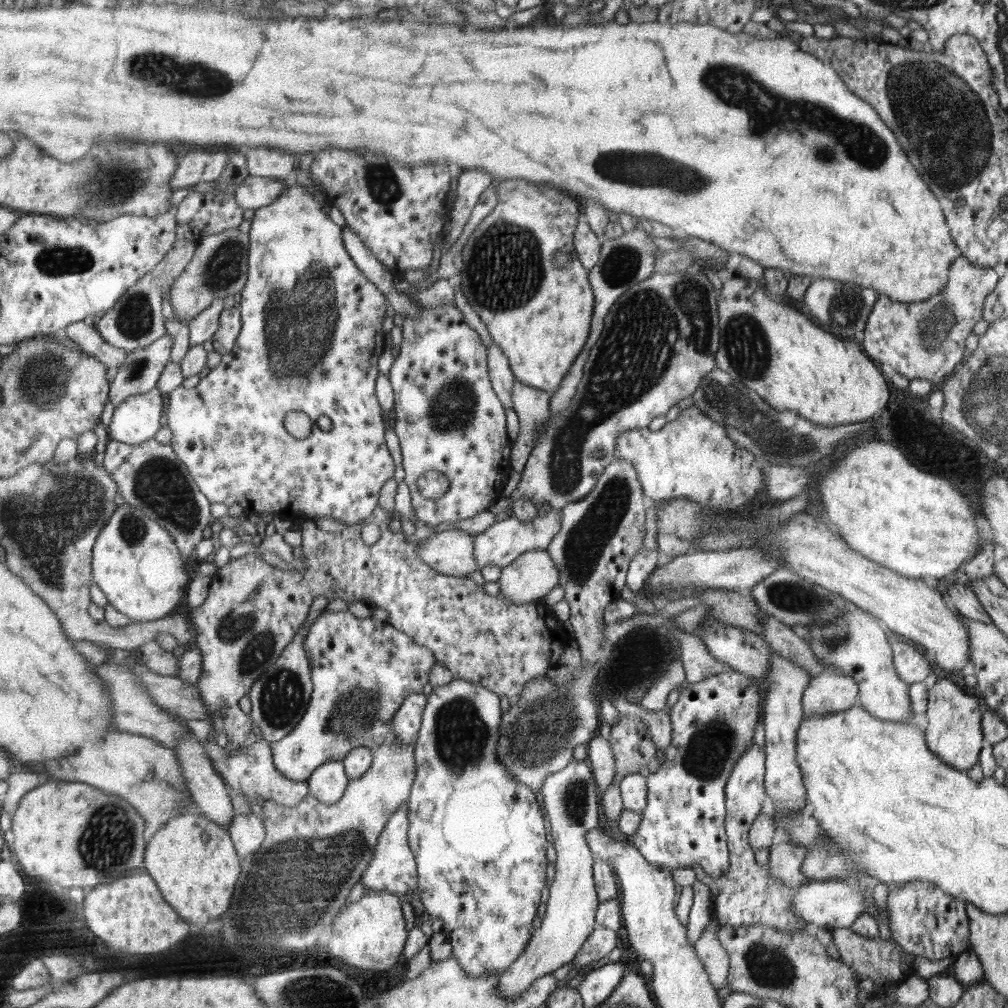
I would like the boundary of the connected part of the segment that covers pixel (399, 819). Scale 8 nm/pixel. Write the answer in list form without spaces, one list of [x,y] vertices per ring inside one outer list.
[[[404,802],[399,810],[388,819],[387,826],[384,827],[383,833],[379,836],[379,843],[375,849],[375,856],[370,862],[370,866],[363,873],[364,892],[368,891],[385,891],[388,893],[405,894],[411,893],[414,888],[418,887],[418,862],[412,852],[410,845],[410,809]]]

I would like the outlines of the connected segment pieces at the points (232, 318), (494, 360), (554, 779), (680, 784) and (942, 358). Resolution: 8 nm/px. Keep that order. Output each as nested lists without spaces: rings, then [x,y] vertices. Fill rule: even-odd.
[[[239,307],[224,309],[220,313],[220,325],[211,338],[214,350],[221,356],[229,353],[235,346],[242,328],[242,312]]]
[[[494,342],[492,345],[488,345],[488,361],[490,364],[489,376],[492,384],[495,385],[495,391],[499,393],[504,407],[514,410],[512,408],[512,387],[517,379],[511,370],[506,354]]]
[[[573,763],[563,770],[547,777],[541,792],[550,822],[550,836],[553,837],[555,850],[555,875],[552,879],[546,913],[540,927],[532,934],[527,950],[520,958],[500,973],[499,990],[504,997],[516,999],[524,994],[536,980],[553,974],[564,964],[574,962],[580,947],[590,938],[592,931],[598,928],[595,919],[599,908],[598,890],[595,888],[594,861],[595,855],[587,842],[587,832],[598,826],[598,794],[596,784],[585,763]]]
[[[727,669],[700,682],[686,683],[678,702],[668,708],[671,740],[661,752],[661,766],[647,778],[647,806],[641,811],[642,820],[632,836],[632,844],[652,864],[666,870],[697,867],[707,870],[717,879],[727,874],[731,863],[728,837],[724,834],[724,786],[744,752],[754,745],[752,738],[756,724],[761,722],[762,710],[762,690],[756,684],[756,677],[750,678],[750,675]]]
[[[960,256],[948,269],[948,283],[930,300],[916,303],[892,302],[880,296],[864,327],[862,350],[872,360],[889,364],[898,374],[912,379],[930,380],[940,386],[954,371],[966,351],[966,338],[982,319],[988,294],[995,290],[997,272],[990,267],[972,265]]]

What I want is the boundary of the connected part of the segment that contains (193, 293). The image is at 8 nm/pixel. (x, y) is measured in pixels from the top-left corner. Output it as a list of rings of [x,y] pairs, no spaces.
[[[238,229],[202,238],[191,263],[187,265],[171,286],[170,304],[176,321],[193,319],[206,311],[217,299],[241,293],[247,285],[247,260],[249,259],[250,236]]]

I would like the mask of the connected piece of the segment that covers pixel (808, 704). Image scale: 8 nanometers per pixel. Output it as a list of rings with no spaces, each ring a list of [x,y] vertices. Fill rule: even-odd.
[[[824,672],[812,677],[802,695],[803,720],[853,708],[858,691],[856,680],[848,675]]]

